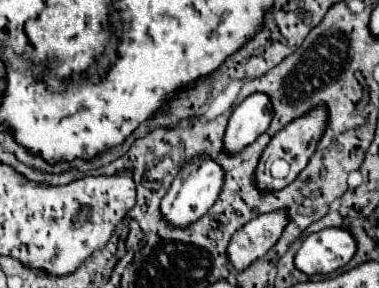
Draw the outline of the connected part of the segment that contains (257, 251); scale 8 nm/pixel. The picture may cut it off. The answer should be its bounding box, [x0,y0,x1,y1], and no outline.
[227,210,287,272]

